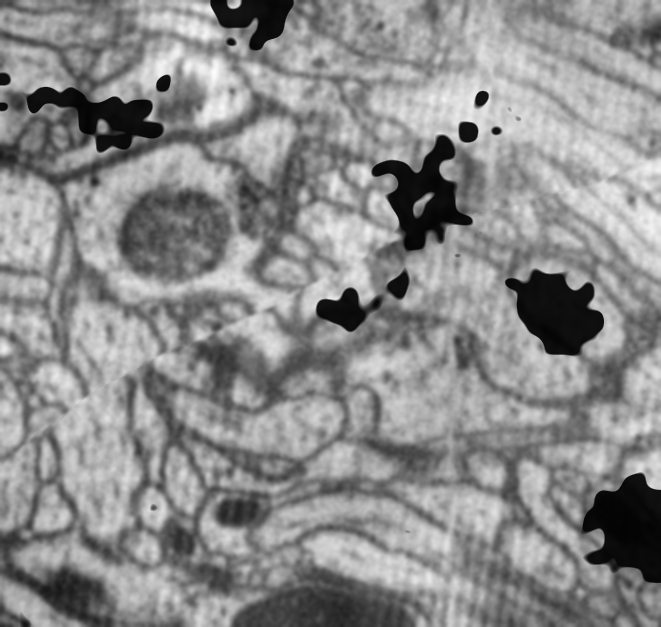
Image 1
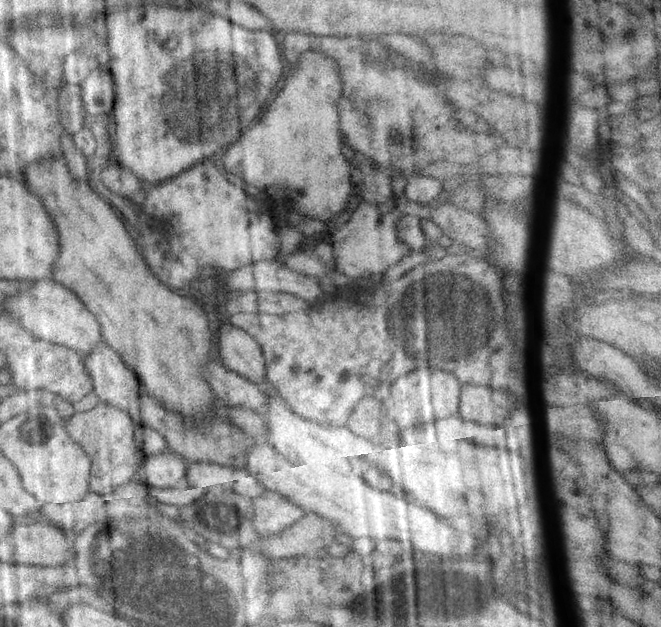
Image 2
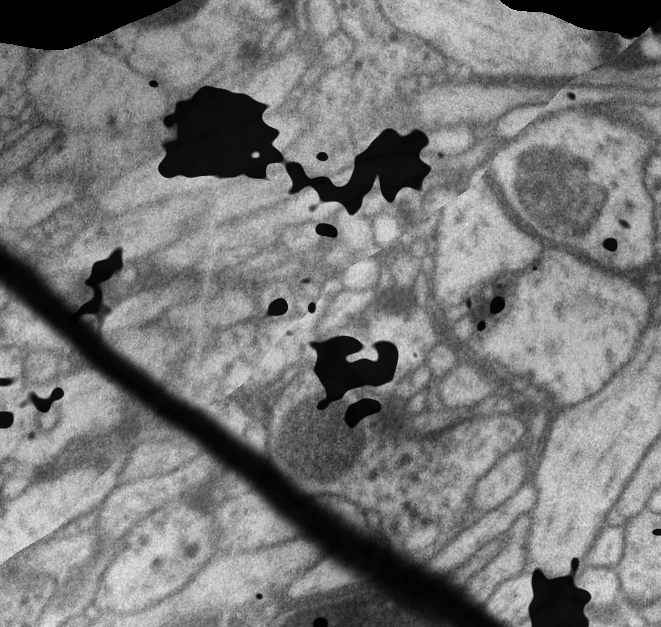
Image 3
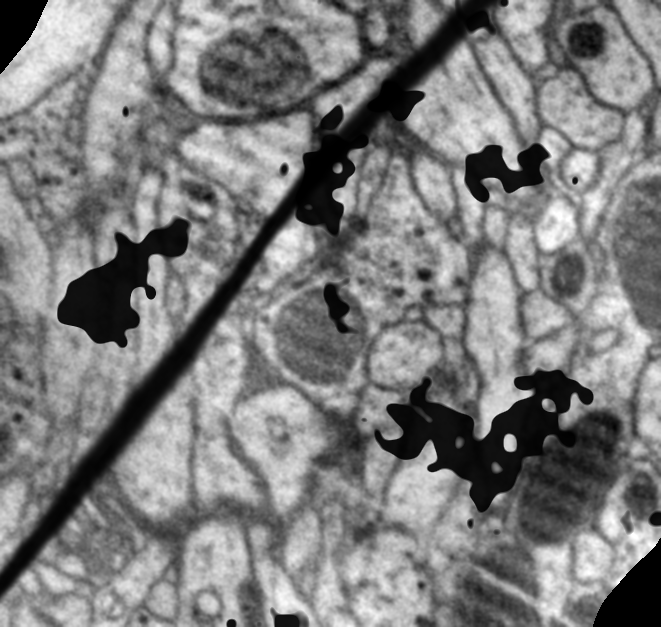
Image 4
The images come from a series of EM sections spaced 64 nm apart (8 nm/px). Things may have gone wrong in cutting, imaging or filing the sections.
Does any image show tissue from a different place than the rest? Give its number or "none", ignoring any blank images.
none

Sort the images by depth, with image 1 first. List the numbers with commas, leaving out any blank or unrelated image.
1, 3, 4, 2

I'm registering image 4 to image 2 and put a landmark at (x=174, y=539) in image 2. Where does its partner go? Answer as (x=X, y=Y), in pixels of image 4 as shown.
(x=608, y=242)

